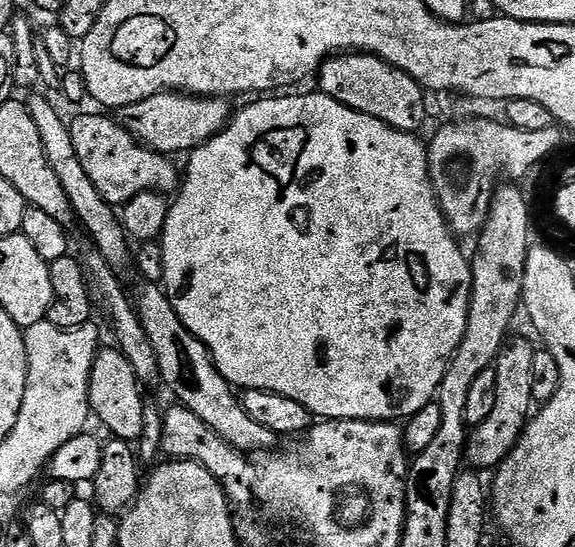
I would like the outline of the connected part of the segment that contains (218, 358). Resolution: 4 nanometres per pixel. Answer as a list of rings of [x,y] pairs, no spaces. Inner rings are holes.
[[[320,92],[293,94],[290,98],[281,97],[285,96],[261,96],[250,101],[253,103],[243,107],[238,114],[236,111],[230,117],[229,123],[210,142],[197,147],[188,155],[189,171],[186,174],[184,171],[183,181],[179,186],[181,199],[170,205],[165,231],[161,233],[159,239],[163,252],[163,272],[165,273],[163,289],[168,294],[181,323],[209,349],[209,355],[212,356],[217,371],[229,381],[230,386],[240,388],[242,391],[266,390],[282,394],[284,398],[299,400],[299,404],[303,404],[303,408],[307,408],[310,414],[321,420],[350,418],[351,420],[367,420],[368,422],[397,422],[414,418],[427,403],[436,399],[437,389],[441,387],[441,381],[447,372],[450,360],[453,359],[453,353],[456,352],[463,340],[463,332],[467,328],[467,316],[469,315],[469,297],[473,291],[473,267],[470,259],[457,247],[456,240],[458,241],[458,239],[449,223],[446,222],[445,214],[437,203],[437,195],[433,192],[433,182],[429,179],[429,151],[426,143],[424,141],[421,143],[417,139],[416,133],[397,130],[383,120],[376,119],[375,116],[353,111],[351,108],[345,107],[339,100]]]

